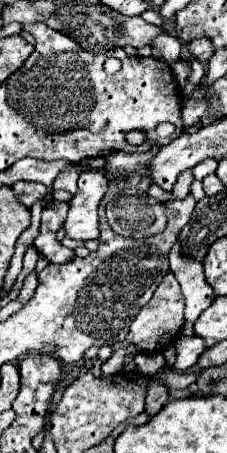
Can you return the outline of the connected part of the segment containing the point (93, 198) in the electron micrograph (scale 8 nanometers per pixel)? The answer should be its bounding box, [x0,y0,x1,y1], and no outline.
[65,171,109,239]

